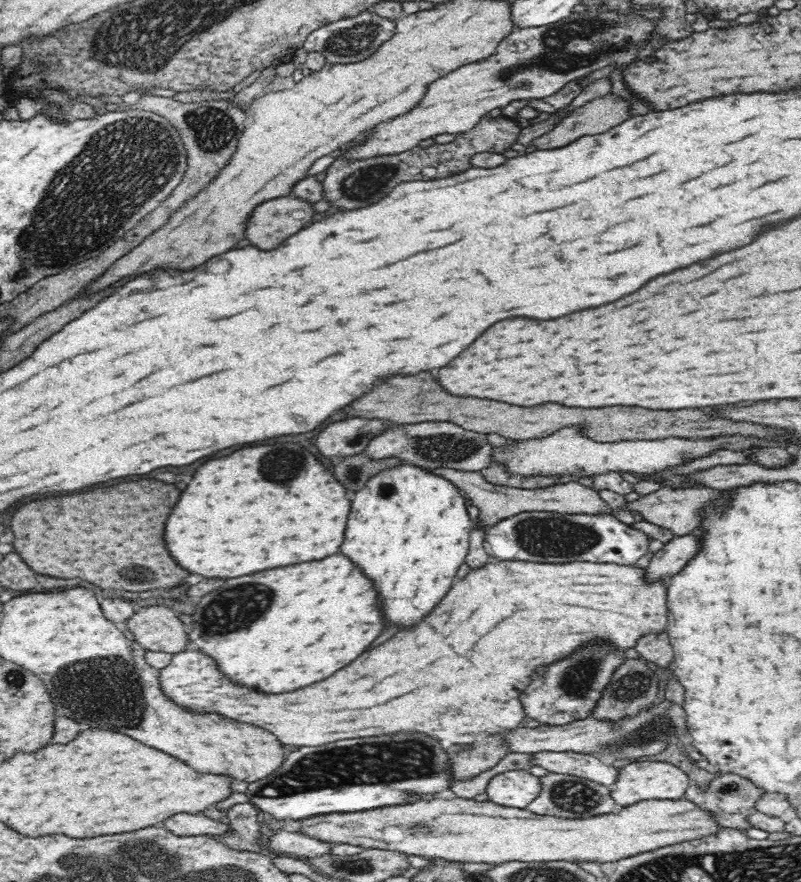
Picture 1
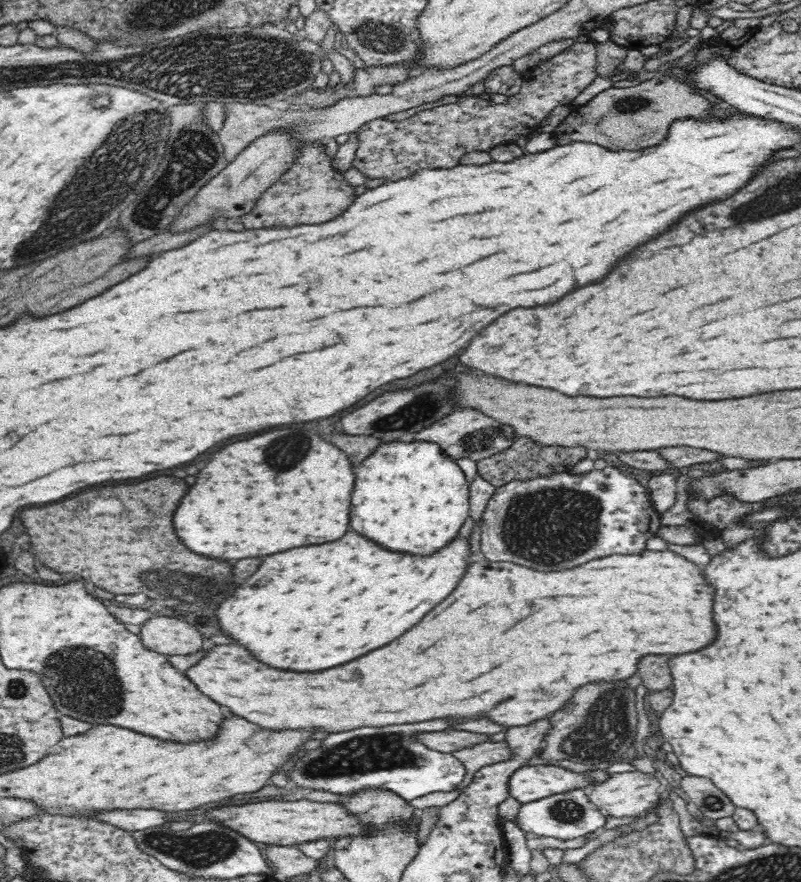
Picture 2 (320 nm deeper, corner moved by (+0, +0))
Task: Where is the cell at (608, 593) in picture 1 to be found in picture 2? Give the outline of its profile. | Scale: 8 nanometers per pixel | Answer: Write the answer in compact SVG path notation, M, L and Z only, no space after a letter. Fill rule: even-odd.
M644 549L641 553L627 555L610 555L604 558L597 558L590 561L590 564L582 564L572 570L562 570L562 572L536 572L530 568L522 568L518 564L510 562L488 561L486 558L474 558L469 564L464 576L460 579L460 584L456 590L438 604L432 612L428 612L422 622L418 622L410 632L406 632L400 640L390 642L388 646L378 648L376 652L368 652L366 656L360 656L358 660L352 660L344 666L330 668L324 672L290 672L290 670L278 670L262 664L260 660L254 658L246 648L242 646L214 646L204 658L185 674L208 698L214 702L230 708L234 714L246 718L248 722L254 722L262 728L274 728L274 730L286 730L286 728L318 728L326 732L346 732L362 726L388 726L388 724L408 724L408 722L424 722L424 720L434 720L434 718L468 718L476 714L486 714L490 708L500 704L502 700L508 700L510 696L516 696L518 692L526 690L544 690L544 692L560 692L560 688L554 686L554 682L560 682L560 668L562 666L574 666L580 668L580 672L574 670L576 686L572 692L586 682L612 682L612 680L624 680L630 678L636 672L636 666L642 656L646 654L686 654L686 652L696 652L706 648L708 644L714 642L716 638L716 624L712 616L712 604L714 604L714 588L706 584L706 578L702 576L700 568L694 562L674 553L673 551L652 551ZM588 668L598 668L600 672L596 678L588 680L586 670Z

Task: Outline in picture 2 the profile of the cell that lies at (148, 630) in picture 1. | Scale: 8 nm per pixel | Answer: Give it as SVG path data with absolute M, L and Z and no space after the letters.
M152 616L139 633L144 646L163 655L180 656L202 649L203 634L189 622L169 616Z

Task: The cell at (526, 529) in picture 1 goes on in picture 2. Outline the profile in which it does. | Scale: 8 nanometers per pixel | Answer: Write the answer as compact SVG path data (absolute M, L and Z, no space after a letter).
M606 466L586 473L574 474L562 470L530 480L510 480L495 487L481 517L480 555L488 561L512 562L534 570L568 570L586 562L610 555L641 553L646 542L661 527L661 513L652 504L644 483L630 469Z

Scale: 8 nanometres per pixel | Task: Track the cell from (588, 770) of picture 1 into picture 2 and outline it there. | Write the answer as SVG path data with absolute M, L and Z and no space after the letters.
M504 741L474 744L472 747L462 748L450 754L457 760L460 760L464 769L467 771L466 776L456 786L455 790L466 788L472 781L472 778L474 778L474 774L480 768L511 758L511 751L507 748L507 743Z

